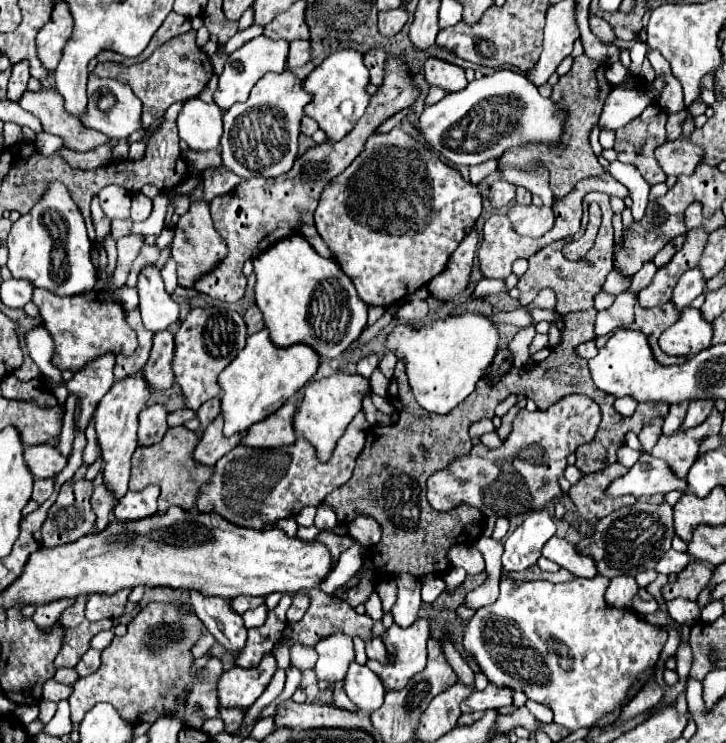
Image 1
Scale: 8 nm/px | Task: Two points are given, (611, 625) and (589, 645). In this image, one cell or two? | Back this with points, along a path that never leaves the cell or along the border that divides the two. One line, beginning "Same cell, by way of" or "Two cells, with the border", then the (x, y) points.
Same cell, by way of (602, 639)

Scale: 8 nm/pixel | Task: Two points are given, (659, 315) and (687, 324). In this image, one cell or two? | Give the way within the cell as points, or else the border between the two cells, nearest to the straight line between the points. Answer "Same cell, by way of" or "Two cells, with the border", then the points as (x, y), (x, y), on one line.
Two cells, with the border (680, 311), (677, 322), (669, 326), (661, 334), (658, 343), (664, 350), (664, 353), (688, 357)

